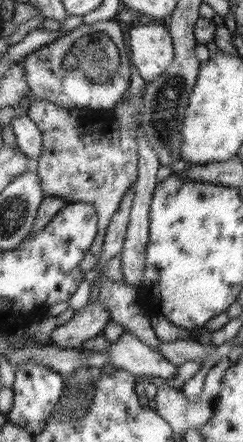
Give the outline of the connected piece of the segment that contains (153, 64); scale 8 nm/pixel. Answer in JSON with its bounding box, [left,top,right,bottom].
[129,21,175,82]

